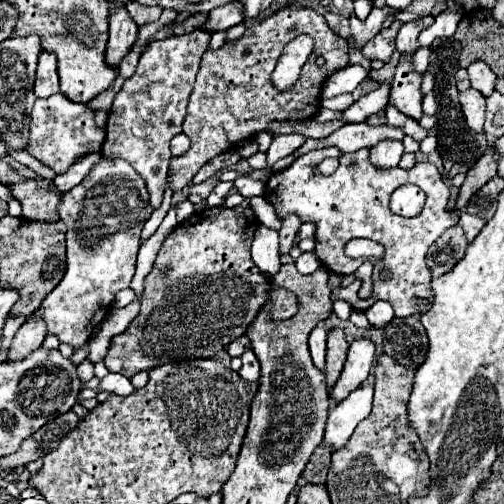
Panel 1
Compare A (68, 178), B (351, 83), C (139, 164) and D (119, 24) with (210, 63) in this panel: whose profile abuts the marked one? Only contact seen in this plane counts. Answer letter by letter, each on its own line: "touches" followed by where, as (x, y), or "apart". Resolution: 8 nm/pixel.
A: apart
B: touches (328, 78)
C: touches (191, 91)
D: apart

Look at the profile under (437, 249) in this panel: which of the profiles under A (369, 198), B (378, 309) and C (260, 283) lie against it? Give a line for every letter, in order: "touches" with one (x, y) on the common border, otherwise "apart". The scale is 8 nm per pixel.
A: touches (431, 245)
B: apart
C: apart

